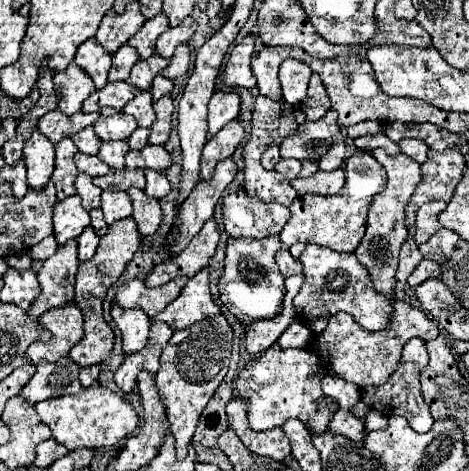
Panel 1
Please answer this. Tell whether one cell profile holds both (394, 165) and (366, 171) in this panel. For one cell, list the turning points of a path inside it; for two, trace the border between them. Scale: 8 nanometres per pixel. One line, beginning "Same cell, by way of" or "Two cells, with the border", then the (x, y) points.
Two cells, with the border (354, 250), (360, 245), (364, 237), (370, 206), (374, 198), (384, 190), (387, 184), (387, 174), (384, 167), (374, 158), (374, 155)

